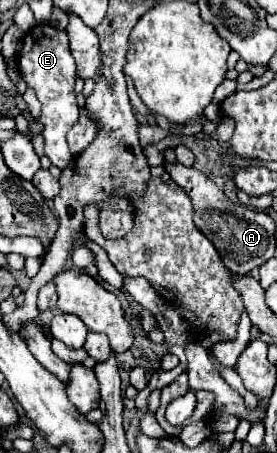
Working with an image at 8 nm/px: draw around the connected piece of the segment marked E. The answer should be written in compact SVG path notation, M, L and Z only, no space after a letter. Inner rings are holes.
M50 24L34 26L26 32L22 52L18 58L20 72L30 88L34 88L38 100L42 102L42 118L44 124L44 140L46 140L46 156L54 166L64 170L72 154L66 144L66 132L76 124L78 120L78 104L76 104L76 92L74 92L74 80L76 80L76 64L72 60L72 54L68 52L68 36L64 30L54 28Z

